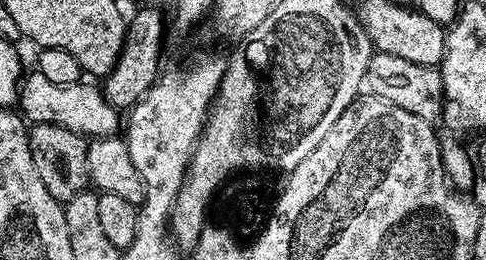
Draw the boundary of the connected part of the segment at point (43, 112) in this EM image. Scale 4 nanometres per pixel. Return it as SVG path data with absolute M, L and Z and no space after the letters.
M36 70L24 76L19 92L19 111L30 124L63 125L86 137L116 136L123 123L122 116L121 119L117 116L120 115L118 108L105 100L105 92L100 86L92 87L88 81L75 85L54 85Z

